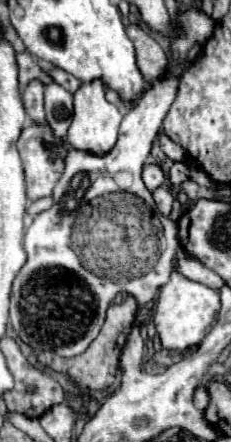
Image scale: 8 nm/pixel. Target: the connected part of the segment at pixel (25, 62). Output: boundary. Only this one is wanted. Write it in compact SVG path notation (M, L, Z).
M28 51L18 53L18 67L20 67L20 87L22 87L22 89L24 89L32 79L40 79L44 85L52 81L52 79L48 77L48 73L42 71L42 69L34 63L34 59L32 59L32 55L30 55Z

